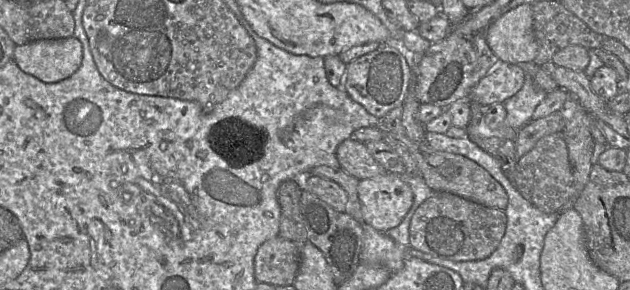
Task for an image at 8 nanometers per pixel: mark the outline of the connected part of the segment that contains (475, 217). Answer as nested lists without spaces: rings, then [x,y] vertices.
[[[433,192],[414,212],[409,226],[409,247],[451,261],[477,261],[499,246],[507,226],[503,210],[489,208],[448,192]]]

